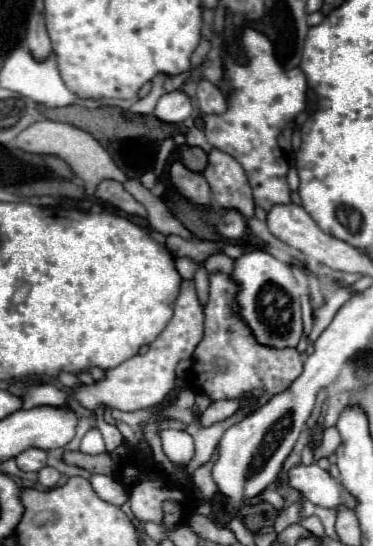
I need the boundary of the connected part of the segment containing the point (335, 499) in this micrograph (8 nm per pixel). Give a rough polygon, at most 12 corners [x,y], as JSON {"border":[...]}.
{"border":[[296,465],[288,485],[304,499],[354,509],[354,497],[328,471]]}

